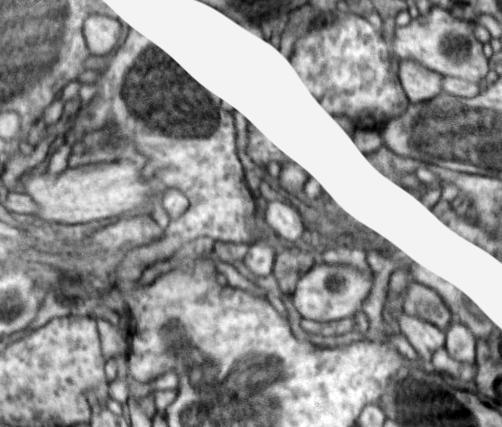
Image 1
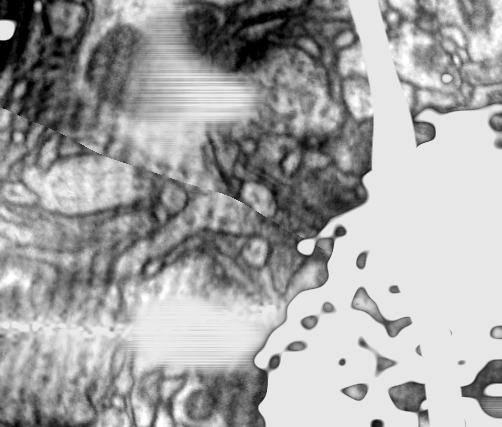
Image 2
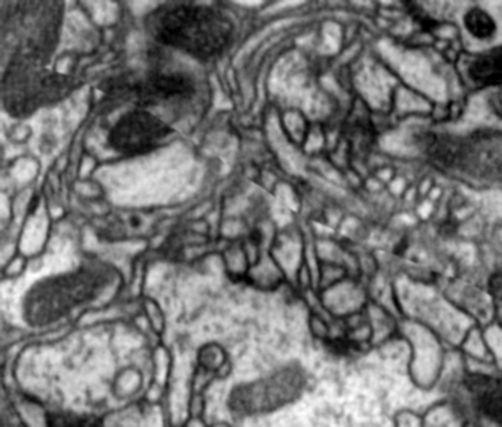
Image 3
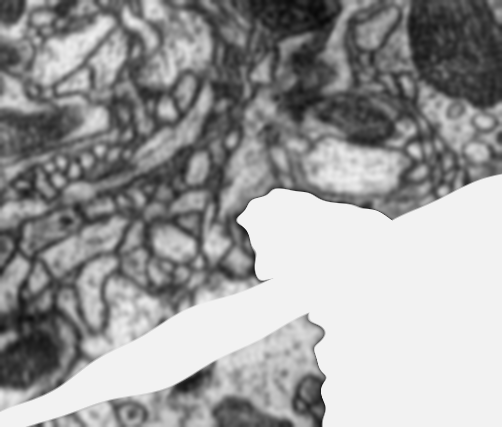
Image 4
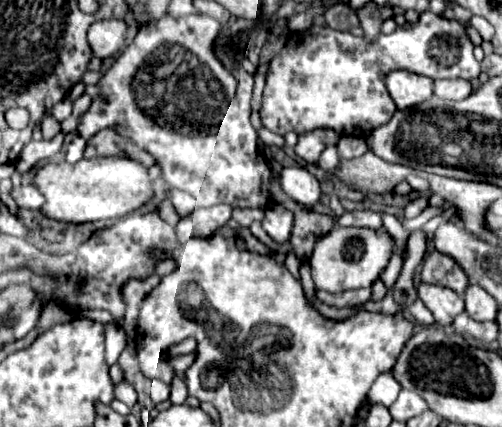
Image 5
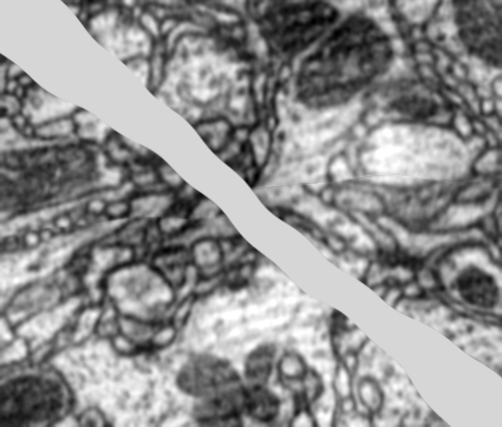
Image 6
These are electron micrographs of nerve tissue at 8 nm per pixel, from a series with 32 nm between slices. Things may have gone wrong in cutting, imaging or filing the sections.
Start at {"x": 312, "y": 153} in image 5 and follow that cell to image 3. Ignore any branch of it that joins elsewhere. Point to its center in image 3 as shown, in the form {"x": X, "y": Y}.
{"x": 296, "y": 125}

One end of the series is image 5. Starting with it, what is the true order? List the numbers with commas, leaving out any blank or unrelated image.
5, 1, 2, 6, 4, 3

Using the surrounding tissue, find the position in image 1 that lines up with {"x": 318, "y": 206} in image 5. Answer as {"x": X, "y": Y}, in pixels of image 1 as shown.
{"x": 300, "y": 241}

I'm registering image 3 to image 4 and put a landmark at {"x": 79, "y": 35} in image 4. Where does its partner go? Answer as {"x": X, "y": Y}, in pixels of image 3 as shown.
{"x": 408, "y": 52}

